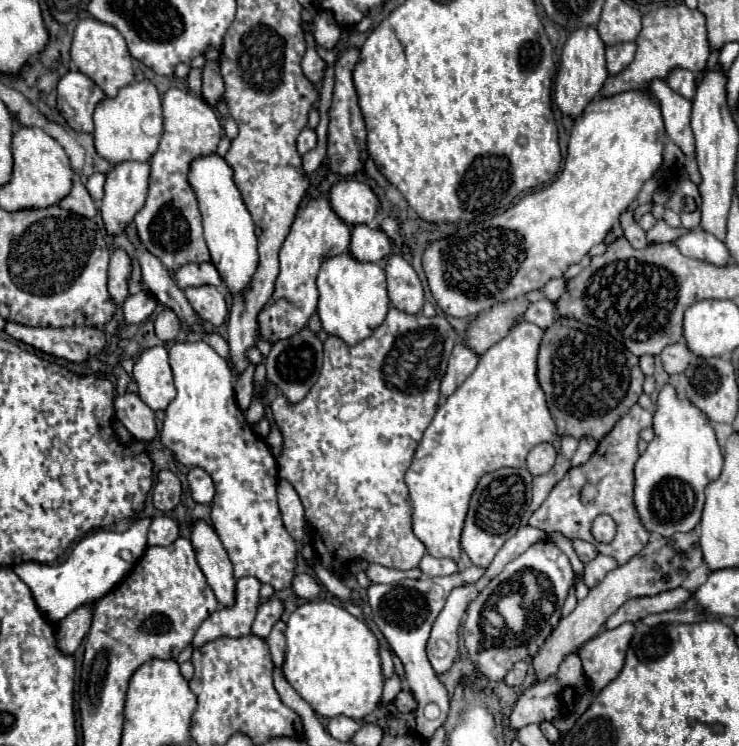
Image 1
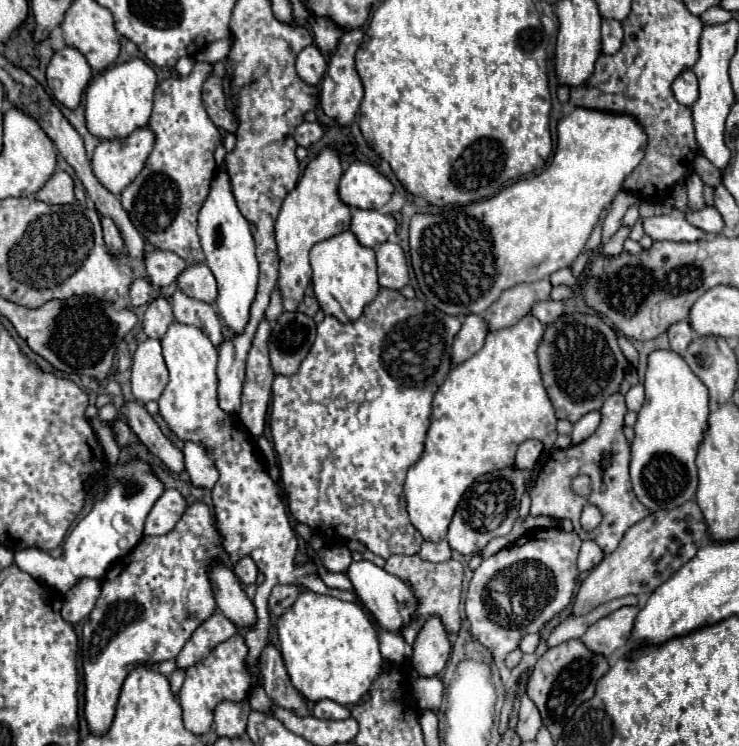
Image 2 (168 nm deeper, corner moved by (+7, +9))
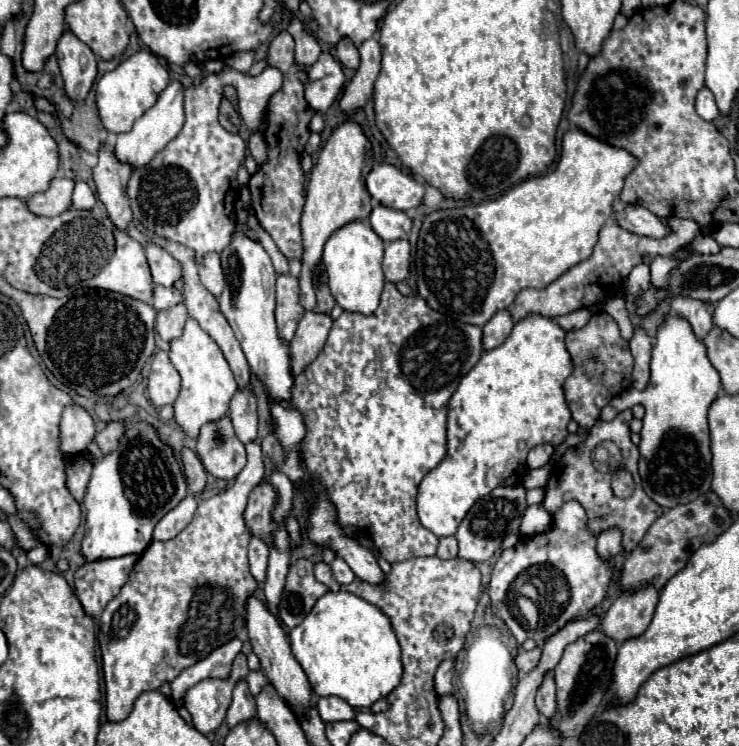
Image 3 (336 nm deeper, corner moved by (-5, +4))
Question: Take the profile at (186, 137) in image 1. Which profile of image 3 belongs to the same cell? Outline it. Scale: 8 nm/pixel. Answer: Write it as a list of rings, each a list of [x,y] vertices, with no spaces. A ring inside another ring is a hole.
[[[272,66],[260,76],[246,76],[234,68],[226,68],[186,88],[186,122],[180,134],[148,166],[134,170],[130,178],[130,208],[134,218],[148,232],[192,248],[198,264],[206,254],[220,254],[224,246],[228,246],[234,230],[234,202],[240,194],[236,172],[244,162],[246,144],[238,134],[228,134],[218,122],[222,90],[228,84],[242,84],[242,88],[256,90],[258,104],[266,104],[274,90],[282,86],[282,74]]]

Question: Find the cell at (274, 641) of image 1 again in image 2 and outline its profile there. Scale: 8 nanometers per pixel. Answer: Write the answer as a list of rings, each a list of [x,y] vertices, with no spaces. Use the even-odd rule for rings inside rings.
[[[274,645],[264,647],[260,655],[260,673],[264,675],[266,695],[272,699],[274,705],[292,711],[298,717],[310,715],[304,697],[290,683],[290,677],[282,663],[282,655]]]

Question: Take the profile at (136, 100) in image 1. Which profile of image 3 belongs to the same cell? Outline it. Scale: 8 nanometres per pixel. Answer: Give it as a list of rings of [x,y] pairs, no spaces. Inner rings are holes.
[[[144,50],[120,62],[116,70],[106,72],[96,84],[96,104],[104,128],[112,134],[122,134],[132,130],[134,122],[156,104],[160,92],[168,86],[168,82],[170,78],[166,68],[158,62],[158,58],[152,52],[144,52]]]

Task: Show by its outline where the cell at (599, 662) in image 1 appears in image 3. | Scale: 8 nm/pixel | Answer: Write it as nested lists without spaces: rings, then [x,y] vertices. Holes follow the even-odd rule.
[[[652,586],[638,590],[636,594],[624,592],[604,614],[600,630],[618,644],[630,638],[638,638],[648,628],[656,602],[658,592]]]

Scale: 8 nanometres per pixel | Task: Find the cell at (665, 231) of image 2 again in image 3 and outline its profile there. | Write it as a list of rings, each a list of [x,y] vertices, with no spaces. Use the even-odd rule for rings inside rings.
[[[624,206],[620,210],[614,212],[616,222],[640,236],[648,236],[648,238],[666,238],[668,234],[672,234],[670,226],[664,224],[656,214],[652,214],[650,210],[646,210],[644,206]]]

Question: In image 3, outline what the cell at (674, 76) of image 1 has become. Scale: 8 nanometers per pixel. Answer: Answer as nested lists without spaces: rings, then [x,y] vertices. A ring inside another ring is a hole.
[[[702,88],[696,96],[696,112],[700,118],[712,122],[714,118],[718,118],[718,108],[714,102],[714,94],[708,88]]]

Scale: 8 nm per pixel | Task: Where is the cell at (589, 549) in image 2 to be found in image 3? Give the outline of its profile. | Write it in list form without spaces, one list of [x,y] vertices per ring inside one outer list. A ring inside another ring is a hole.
[[[616,528],[606,530],[606,532],[602,532],[602,534],[598,536],[596,552],[598,552],[598,556],[600,556],[604,562],[612,560],[616,554],[620,554],[620,552],[622,552],[620,538],[622,538],[622,534],[620,534],[620,530],[616,530]]]

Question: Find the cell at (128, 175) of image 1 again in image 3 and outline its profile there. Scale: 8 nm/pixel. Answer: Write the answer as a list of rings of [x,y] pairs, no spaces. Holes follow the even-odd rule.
[[[170,82],[168,88],[160,94],[156,106],[152,106],[152,110],[148,110],[140,120],[136,120],[134,128],[126,134],[118,134],[116,144],[114,144],[114,154],[120,162],[130,164],[132,170],[138,170],[142,166],[146,166],[148,162],[152,162],[152,158],[164,150],[164,146],[176,138],[176,134],[182,130],[184,124],[184,108],[182,108],[182,98],[184,98],[184,88],[180,82]]]

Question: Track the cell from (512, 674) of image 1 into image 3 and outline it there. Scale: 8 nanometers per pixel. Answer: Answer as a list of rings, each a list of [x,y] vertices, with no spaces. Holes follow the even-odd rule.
[[[540,646],[534,648],[534,650],[530,650],[530,652],[526,652],[526,650],[520,648],[520,650],[518,650],[518,656],[516,656],[516,666],[518,666],[518,670],[520,670],[520,672],[530,672],[530,670],[538,664],[540,654],[542,654]]]

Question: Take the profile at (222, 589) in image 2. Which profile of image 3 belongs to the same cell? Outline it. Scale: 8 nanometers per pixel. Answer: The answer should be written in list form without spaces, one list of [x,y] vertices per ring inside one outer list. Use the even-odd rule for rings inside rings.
[[[248,596],[248,600],[246,600],[246,630],[248,630],[248,636],[250,636],[252,652],[260,658],[262,672],[268,678],[268,682],[276,688],[276,692],[294,708],[296,714],[310,708],[312,690],[310,690],[310,684],[306,680],[302,666],[296,662],[296,658],[290,650],[288,636],[286,636],[286,632],[280,624],[280,620],[256,596]]]

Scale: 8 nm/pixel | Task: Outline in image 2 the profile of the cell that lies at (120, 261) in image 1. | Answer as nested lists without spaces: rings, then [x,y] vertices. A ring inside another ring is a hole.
[[[102,217],[102,229],[104,229],[104,241],[106,247],[112,253],[122,253],[124,251],[124,239],[120,235],[120,229],[116,227],[116,223],[110,217]]]

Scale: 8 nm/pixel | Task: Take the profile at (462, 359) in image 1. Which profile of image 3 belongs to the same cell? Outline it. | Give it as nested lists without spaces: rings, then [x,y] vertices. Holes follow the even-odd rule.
[[[508,310],[496,312],[482,328],[482,350],[494,350],[496,346],[500,346],[512,332],[512,326],[514,324]]]

